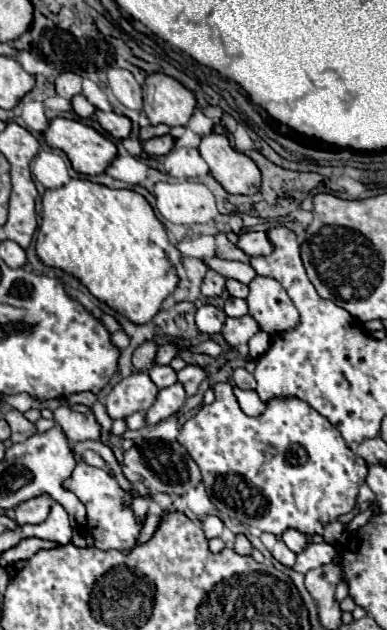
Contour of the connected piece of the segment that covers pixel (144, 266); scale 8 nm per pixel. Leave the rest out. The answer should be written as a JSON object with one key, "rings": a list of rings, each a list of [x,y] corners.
{"rings":[[[72,179],[68,185],[60,187],[60,189],[48,189],[48,191],[44,193],[44,197],[42,197],[42,225],[40,225],[40,233],[38,233],[38,237],[36,237],[36,257],[38,257],[44,265],[48,265],[48,267],[58,267],[58,269],[62,269],[64,273],[74,275],[82,285],[88,287],[88,291],[90,291],[98,301],[106,303],[106,305],[112,307],[114,311],[122,313],[128,321],[138,323],[138,325],[148,323],[148,321],[160,311],[162,301],[176,289],[176,285],[178,285],[178,271],[176,271],[176,267],[178,267],[178,263],[182,261],[180,251],[168,241],[168,235],[166,235],[164,225],[158,221],[158,217],[154,215],[150,203],[148,203],[140,193],[130,191],[130,189],[108,189],[108,187],[98,185],[98,183],[92,183],[92,181],[88,181],[88,179]]]}

